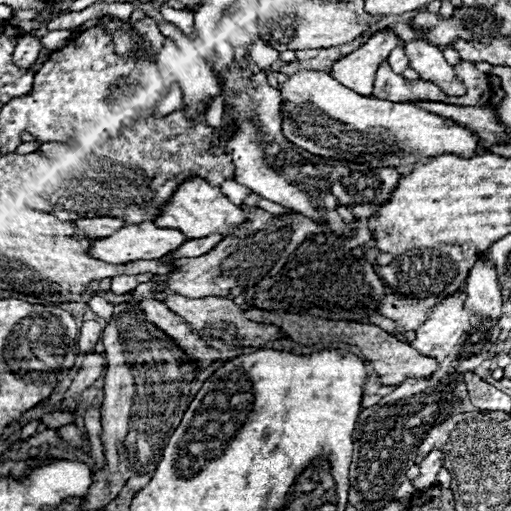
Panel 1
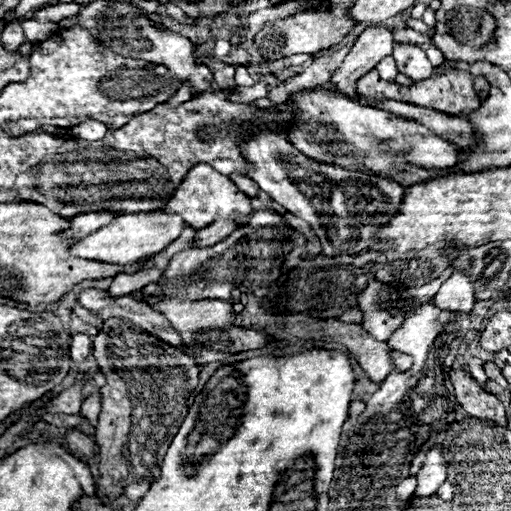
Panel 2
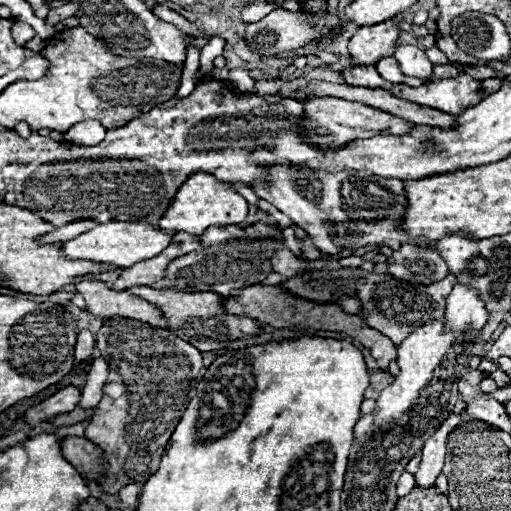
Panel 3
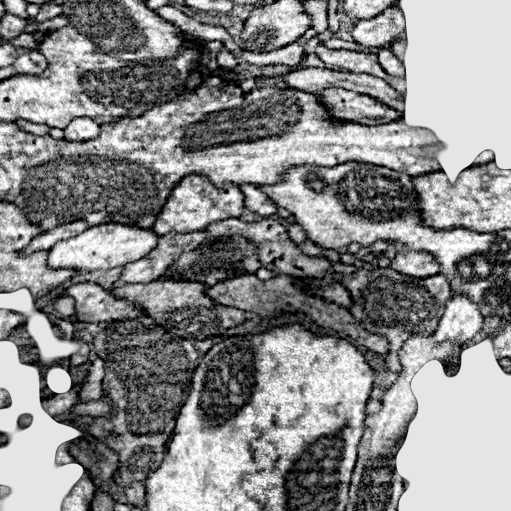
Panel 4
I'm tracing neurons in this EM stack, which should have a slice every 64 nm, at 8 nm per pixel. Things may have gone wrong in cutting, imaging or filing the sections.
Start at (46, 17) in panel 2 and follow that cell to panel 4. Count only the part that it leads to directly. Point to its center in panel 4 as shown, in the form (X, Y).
(50, 10)

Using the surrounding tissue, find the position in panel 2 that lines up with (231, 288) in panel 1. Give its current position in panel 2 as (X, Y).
(231, 293)

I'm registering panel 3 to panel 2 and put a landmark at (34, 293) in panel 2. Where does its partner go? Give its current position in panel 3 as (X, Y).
(40, 291)

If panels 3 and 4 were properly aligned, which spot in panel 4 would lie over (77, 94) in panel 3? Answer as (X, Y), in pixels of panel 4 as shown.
(73, 92)

